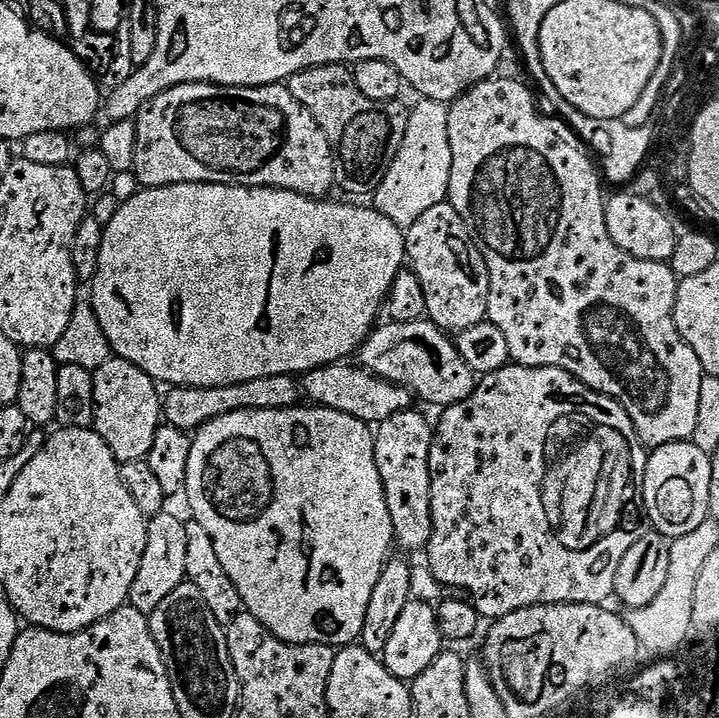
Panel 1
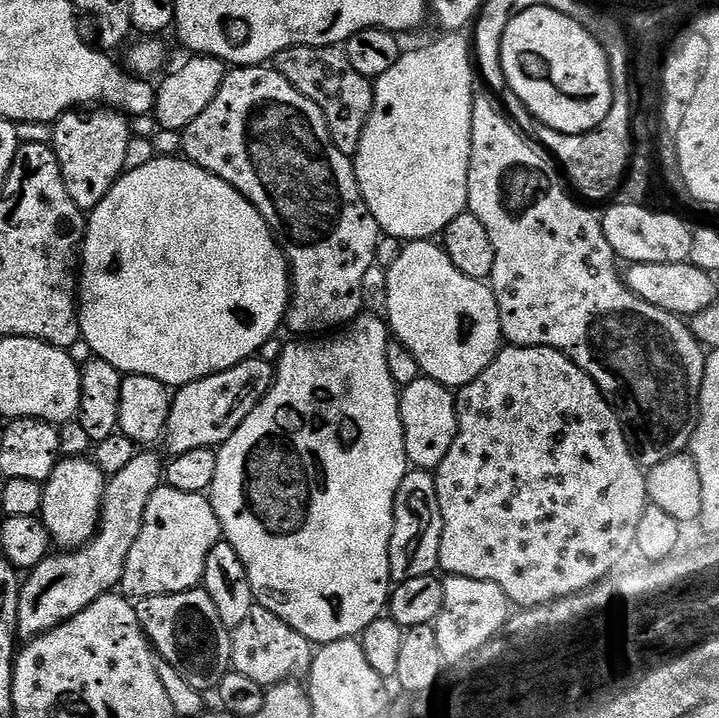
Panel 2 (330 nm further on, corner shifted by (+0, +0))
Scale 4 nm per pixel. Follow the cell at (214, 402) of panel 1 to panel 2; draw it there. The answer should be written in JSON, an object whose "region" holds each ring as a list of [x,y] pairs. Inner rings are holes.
{"region":[[[156,450],[137,451],[134,462],[129,462],[126,470],[122,470],[122,474],[114,474],[107,481],[100,527],[97,528],[96,535],[83,548],[49,554],[37,568],[31,569],[27,573],[18,602],[16,630],[21,637],[41,636],[43,632],[48,632],[62,622],[74,618],[74,614],[86,610],[86,606],[90,606],[90,602],[109,595],[119,585],[126,566],[126,558],[130,558],[130,550],[134,546],[134,542],[138,542],[138,530],[142,530],[142,518],[146,518],[146,506],[150,502],[150,494],[154,494],[154,490],[162,487],[162,460],[160,464],[159,454],[152,451]]]}

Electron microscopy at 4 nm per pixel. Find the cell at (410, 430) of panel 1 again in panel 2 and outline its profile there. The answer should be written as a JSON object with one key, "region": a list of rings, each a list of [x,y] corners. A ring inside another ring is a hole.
{"region":[[[421,378],[410,382],[400,392],[400,417],[404,427],[404,441],[408,463],[416,470],[434,470],[450,454],[454,438],[459,434],[456,396],[453,389],[436,380]]]}

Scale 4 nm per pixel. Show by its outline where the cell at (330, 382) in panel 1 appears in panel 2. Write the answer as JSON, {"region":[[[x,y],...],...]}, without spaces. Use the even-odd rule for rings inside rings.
{"region":[[[259,358],[244,360],[230,370],[210,374],[175,389],[168,429],[164,431],[162,444],[168,447],[169,457],[186,454],[186,450],[199,448],[219,449],[250,418],[250,414],[262,402],[262,398],[276,380],[277,369],[270,361]]]}

